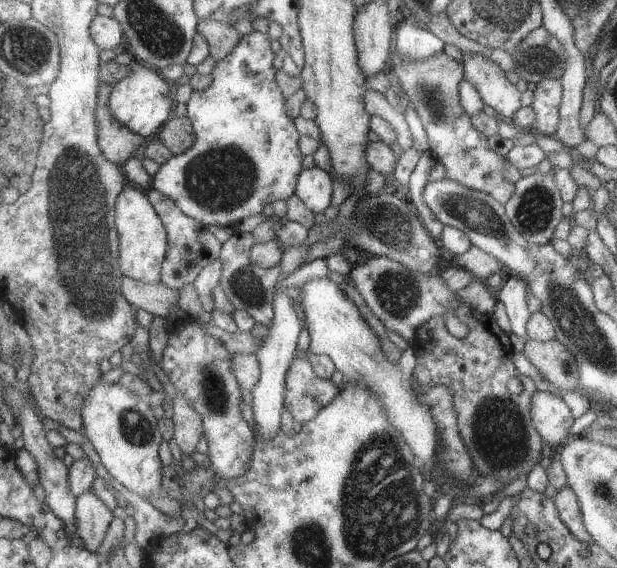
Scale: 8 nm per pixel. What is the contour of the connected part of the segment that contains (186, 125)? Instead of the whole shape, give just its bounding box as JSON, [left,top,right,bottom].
[158,116,197,156]

